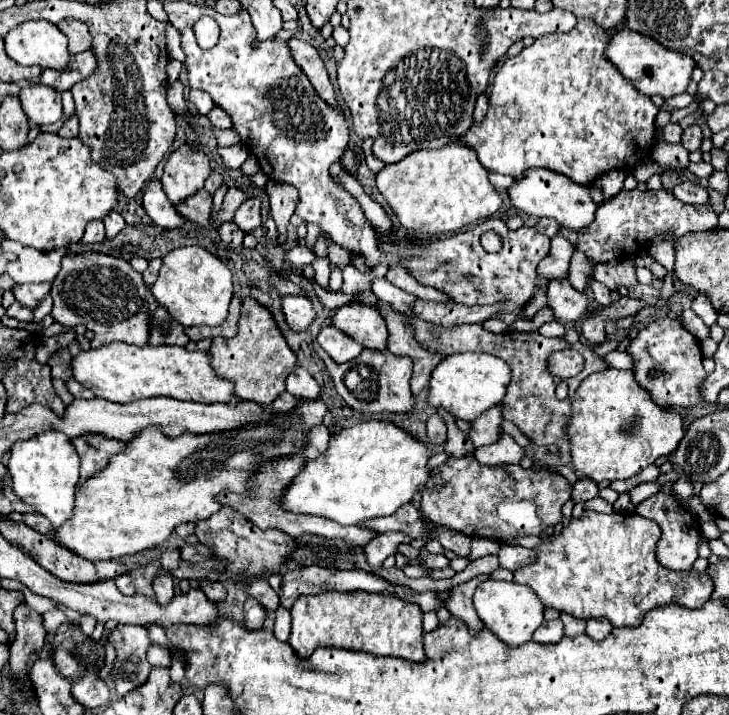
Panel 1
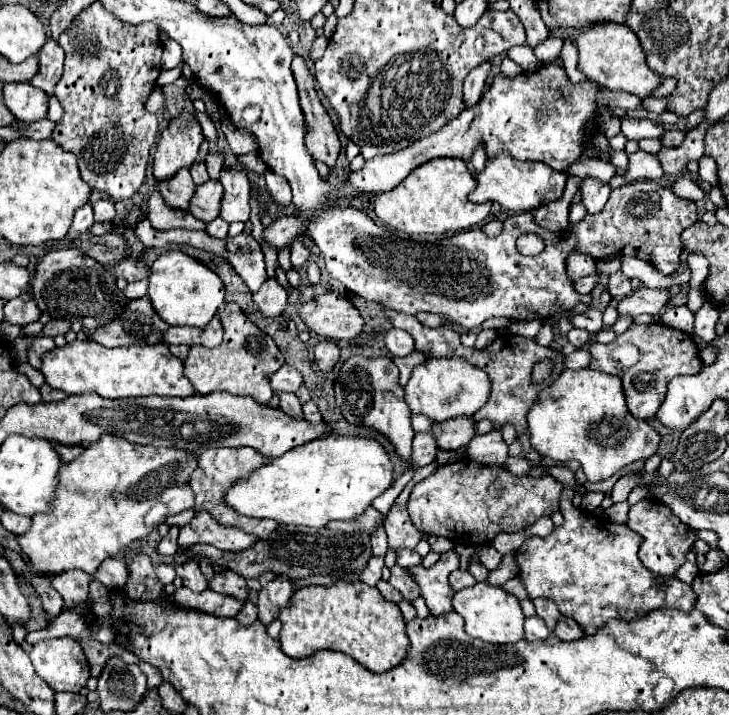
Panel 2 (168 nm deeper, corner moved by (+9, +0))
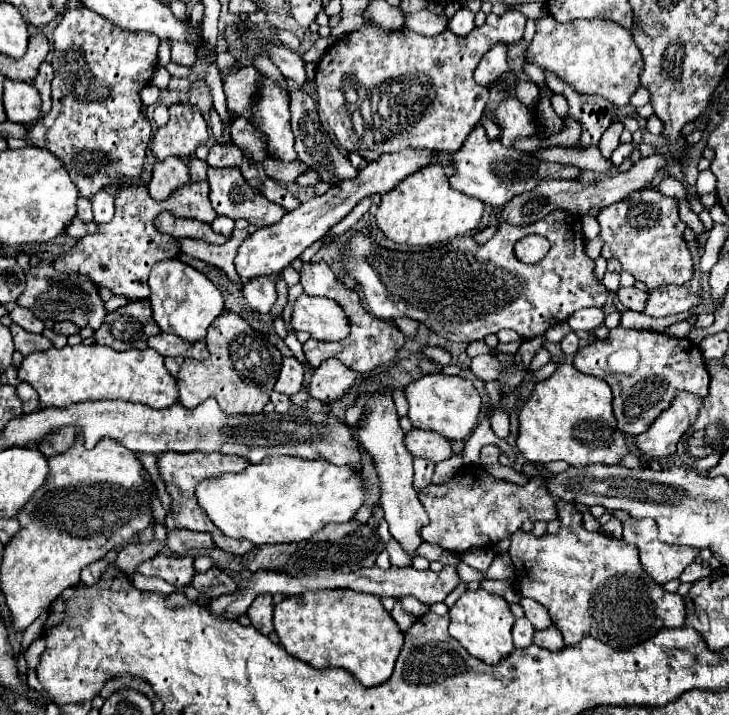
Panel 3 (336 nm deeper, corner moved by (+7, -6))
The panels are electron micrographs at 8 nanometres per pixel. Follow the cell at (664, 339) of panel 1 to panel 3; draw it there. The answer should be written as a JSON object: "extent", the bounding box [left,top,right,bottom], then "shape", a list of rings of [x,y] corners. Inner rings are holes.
{"extent":[574,327,710,435],"shape":[[[624,327],[610,329],[606,339],[596,339],[594,343],[580,349],[574,357],[574,365],[578,371],[600,377],[612,387],[616,421],[618,421],[618,427],[626,431],[628,435],[644,433],[660,415],[660,411],[664,411],[670,405],[670,401],[674,399],[678,391],[690,391],[702,397],[708,395],[710,375],[698,345],[690,339],[670,337],[658,331],[636,331],[636,329],[624,329]],[[618,347],[636,347],[640,351],[642,359],[638,369],[632,375],[616,375],[608,371],[606,357]]]}

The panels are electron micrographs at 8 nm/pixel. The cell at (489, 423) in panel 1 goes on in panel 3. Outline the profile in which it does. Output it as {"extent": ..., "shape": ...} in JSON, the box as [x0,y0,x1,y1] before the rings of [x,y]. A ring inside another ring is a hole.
{"extent":[406,429,452,463],"shape":[[[412,429],[406,435],[406,447],[414,457],[426,457],[434,463],[452,457],[452,441],[434,431]]]}

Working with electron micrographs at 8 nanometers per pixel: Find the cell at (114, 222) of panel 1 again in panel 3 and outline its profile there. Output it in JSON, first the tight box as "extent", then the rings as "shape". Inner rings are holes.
{"extent":[92,191,114,223],"shape":[[[98,191],[92,199],[94,209],[94,223],[108,223],[114,217],[114,197],[108,191]]]}

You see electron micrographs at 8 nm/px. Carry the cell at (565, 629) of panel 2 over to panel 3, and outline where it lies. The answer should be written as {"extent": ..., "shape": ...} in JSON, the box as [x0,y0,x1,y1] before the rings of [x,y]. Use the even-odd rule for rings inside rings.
{"extent":[534,625,566,651],"shape":[[[550,625],[550,627],[544,629],[544,631],[536,631],[534,643],[540,645],[540,647],[546,647],[546,649],[550,649],[550,651],[560,651],[562,647],[566,647],[566,645],[564,645],[564,639],[562,639],[562,633],[560,633],[558,627],[554,627],[554,625]]]}

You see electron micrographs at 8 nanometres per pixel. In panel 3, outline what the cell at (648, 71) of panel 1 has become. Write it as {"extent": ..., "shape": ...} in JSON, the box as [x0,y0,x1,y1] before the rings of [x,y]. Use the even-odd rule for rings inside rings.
{"extent":[526,15,644,107],"shape":[[[550,15],[540,17],[536,19],[536,35],[526,57],[542,69],[546,67],[554,71],[578,93],[600,95],[618,107],[628,105],[630,97],[640,89],[640,75],[644,67],[632,33],[606,19],[558,23],[556,19],[550,19]]]}

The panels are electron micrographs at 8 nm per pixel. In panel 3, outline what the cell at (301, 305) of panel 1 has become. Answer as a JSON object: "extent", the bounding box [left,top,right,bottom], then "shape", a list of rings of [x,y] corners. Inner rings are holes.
{"extent":[242,277,278,313],"shape":[[[270,277],[250,279],[250,281],[244,285],[242,291],[244,291],[244,297],[246,297],[246,301],[250,303],[250,307],[252,307],[254,313],[270,313],[272,305],[274,305],[276,299],[278,299],[274,281],[272,281]]]}

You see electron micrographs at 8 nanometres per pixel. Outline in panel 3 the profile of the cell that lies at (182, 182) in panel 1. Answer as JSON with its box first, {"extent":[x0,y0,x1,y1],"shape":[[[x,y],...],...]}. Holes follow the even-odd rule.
{"extent":[152,105,208,161],"shape":[[[172,105],[170,121],[160,127],[152,139],[152,153],[156,161],[168,157],[188,159],[194,155],[198,145],[208,141],[208,123],[194,105]]]}

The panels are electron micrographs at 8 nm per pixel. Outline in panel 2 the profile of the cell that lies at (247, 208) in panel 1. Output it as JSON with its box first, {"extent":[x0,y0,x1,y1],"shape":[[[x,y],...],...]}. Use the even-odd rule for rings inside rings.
{"extent":[218,167,250,223],"shape":[[[222,167],[218,183],[224,187],[224,197],[220,201],[220,217],[228,223],[246,223],[250,217],[250,181],[246,173],[236,167]]]}

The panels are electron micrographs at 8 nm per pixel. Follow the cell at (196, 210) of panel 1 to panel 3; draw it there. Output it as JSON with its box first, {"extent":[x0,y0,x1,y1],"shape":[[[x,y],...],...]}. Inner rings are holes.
{"extent":[148,159,190,201],"shape":[[[166,159],[166,163],[154,165],[148,191],[154,201],[166,201],[178,187],[188,183],[190,183],[188,165],[182,159]]]}

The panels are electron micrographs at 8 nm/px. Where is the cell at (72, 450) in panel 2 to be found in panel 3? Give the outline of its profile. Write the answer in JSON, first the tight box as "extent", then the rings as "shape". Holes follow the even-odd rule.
{"extent":[38,427,76,457],"shape":[[[66,427],[64,431],[60,433],[52,433],[46,441],[42,441],[38,445],[38,449],[42,449],[42,453],[46,457],[54,457],[54,455],[60,455],[64,451],[68,451],[72,445],[74,445],[74,439],[76,439],[76,431],[74,427]]]}

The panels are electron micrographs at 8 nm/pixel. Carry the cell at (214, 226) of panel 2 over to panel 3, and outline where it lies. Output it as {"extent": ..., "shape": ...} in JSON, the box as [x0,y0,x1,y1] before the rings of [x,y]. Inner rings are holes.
{"extent":[212,217,234,235],"shape":[[[216,217],[212,223],[212,231],[218,235],[230,235],[234,231],[234,221],[226,217]]]}

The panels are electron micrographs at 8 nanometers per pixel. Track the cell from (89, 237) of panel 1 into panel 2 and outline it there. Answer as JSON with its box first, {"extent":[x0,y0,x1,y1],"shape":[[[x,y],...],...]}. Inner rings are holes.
{"extent":[72,201,94,233],"shape":[[[88,201],[86,205],[82,205],[76,215],[74,215],[74,223],[72,223],[72,229],[76,233],[86,233],[88,231],[88,225],[94,223],[94,217],[92,217],[92,203]]]}

